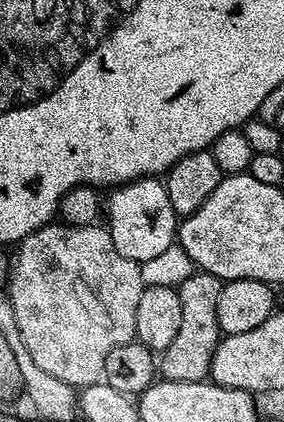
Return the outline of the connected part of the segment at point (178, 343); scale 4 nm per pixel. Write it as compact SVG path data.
M194 272L178 288L182 300L182 328L178 328L178 336L174 336L170 348L162 352L158 362L159 373L167 381L202 382L211 375L214 352L222 341L218 324L218 296L223 287L224 282L218 276Z

